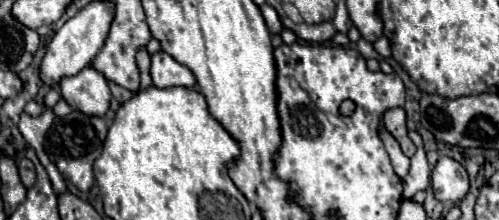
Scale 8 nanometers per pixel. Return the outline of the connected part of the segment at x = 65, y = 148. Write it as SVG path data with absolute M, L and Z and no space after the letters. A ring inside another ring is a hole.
M72 110L68 116L56 118L52 122L52 126L46 134L46 140L44 140L44 150L68 182L72 182L78 190L88 192L94 184L92 162L100 156L106 134L108 134L108 124L102 116L88 116L78 110Z

